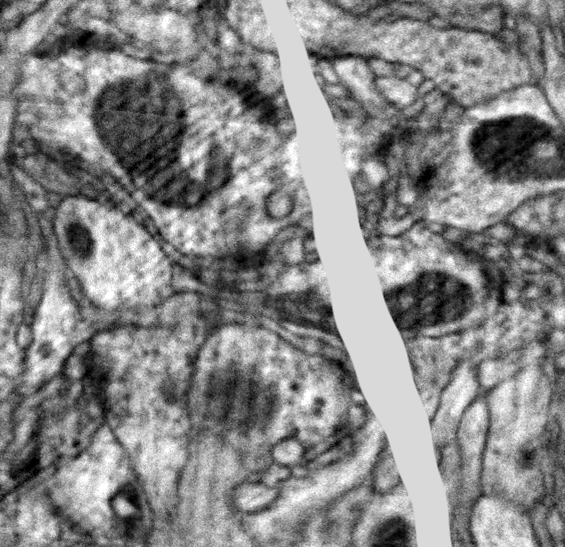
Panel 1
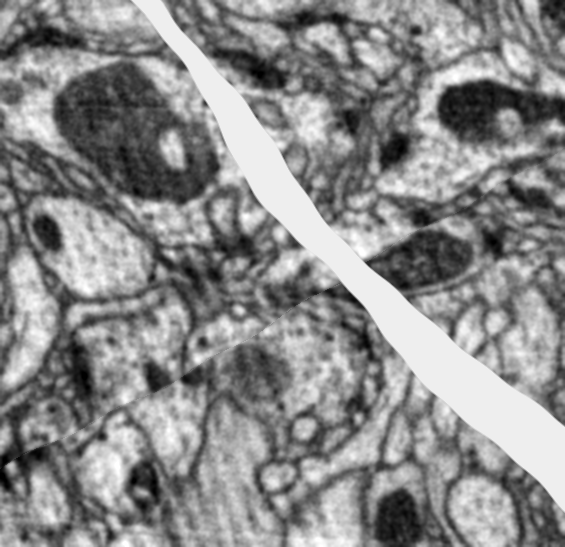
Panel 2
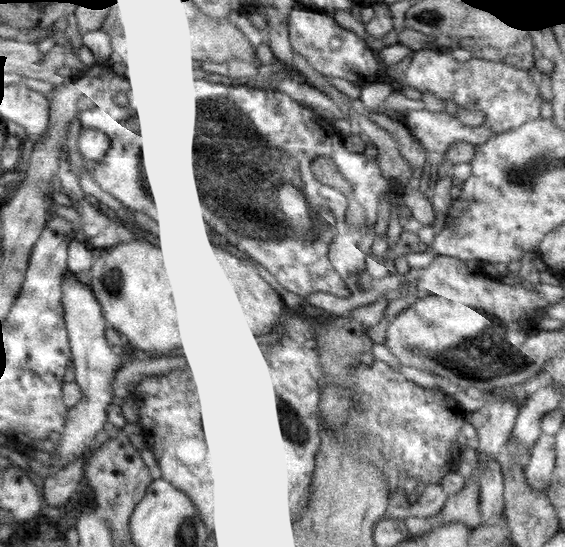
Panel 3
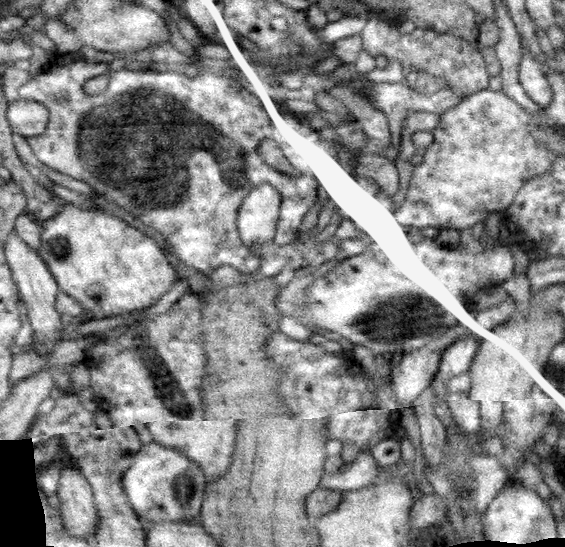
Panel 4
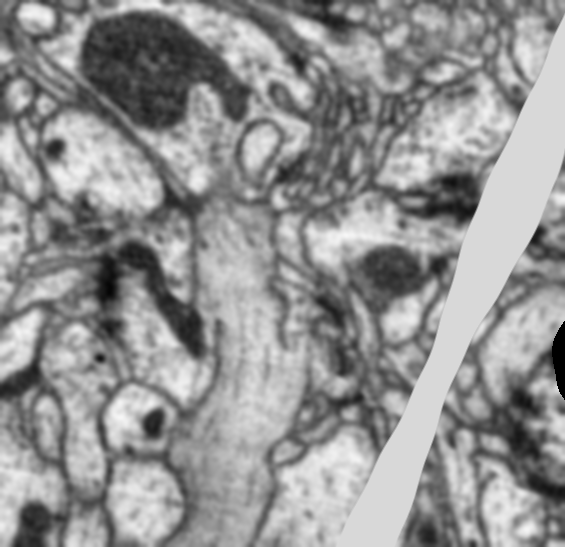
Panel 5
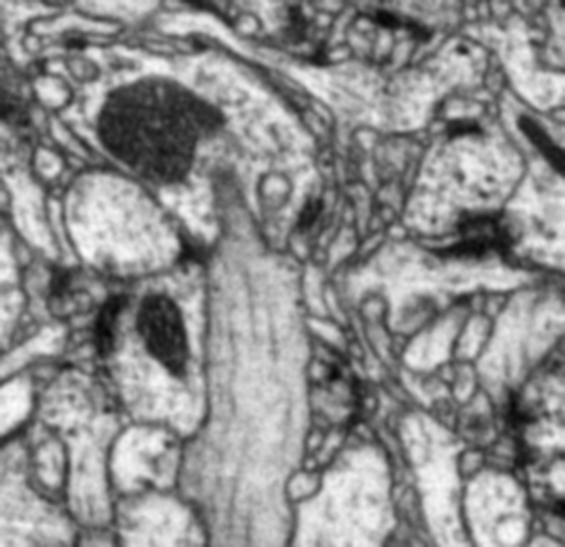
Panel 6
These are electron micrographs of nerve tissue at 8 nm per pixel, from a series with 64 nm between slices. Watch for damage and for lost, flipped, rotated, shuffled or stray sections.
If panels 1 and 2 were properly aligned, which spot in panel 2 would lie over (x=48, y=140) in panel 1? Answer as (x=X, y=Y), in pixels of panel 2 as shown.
(x=11, y=139)

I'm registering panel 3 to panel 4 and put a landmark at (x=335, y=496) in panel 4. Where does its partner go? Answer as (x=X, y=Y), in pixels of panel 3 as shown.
(x=405, y=525)

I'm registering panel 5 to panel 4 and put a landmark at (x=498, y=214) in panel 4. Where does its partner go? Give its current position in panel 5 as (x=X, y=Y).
(x=463, y=188)

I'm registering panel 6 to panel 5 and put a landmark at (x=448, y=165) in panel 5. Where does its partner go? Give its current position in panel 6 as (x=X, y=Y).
(x=469, y=203)

